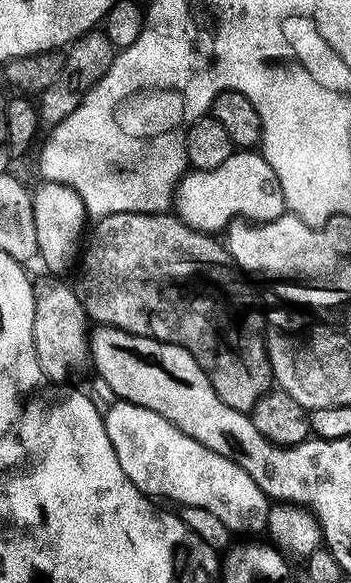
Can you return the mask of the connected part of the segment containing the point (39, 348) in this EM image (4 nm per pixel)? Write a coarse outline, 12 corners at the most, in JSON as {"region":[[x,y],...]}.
{"region":[[35,278],[34,351],[52,383],[90,365],[71,284]]}

